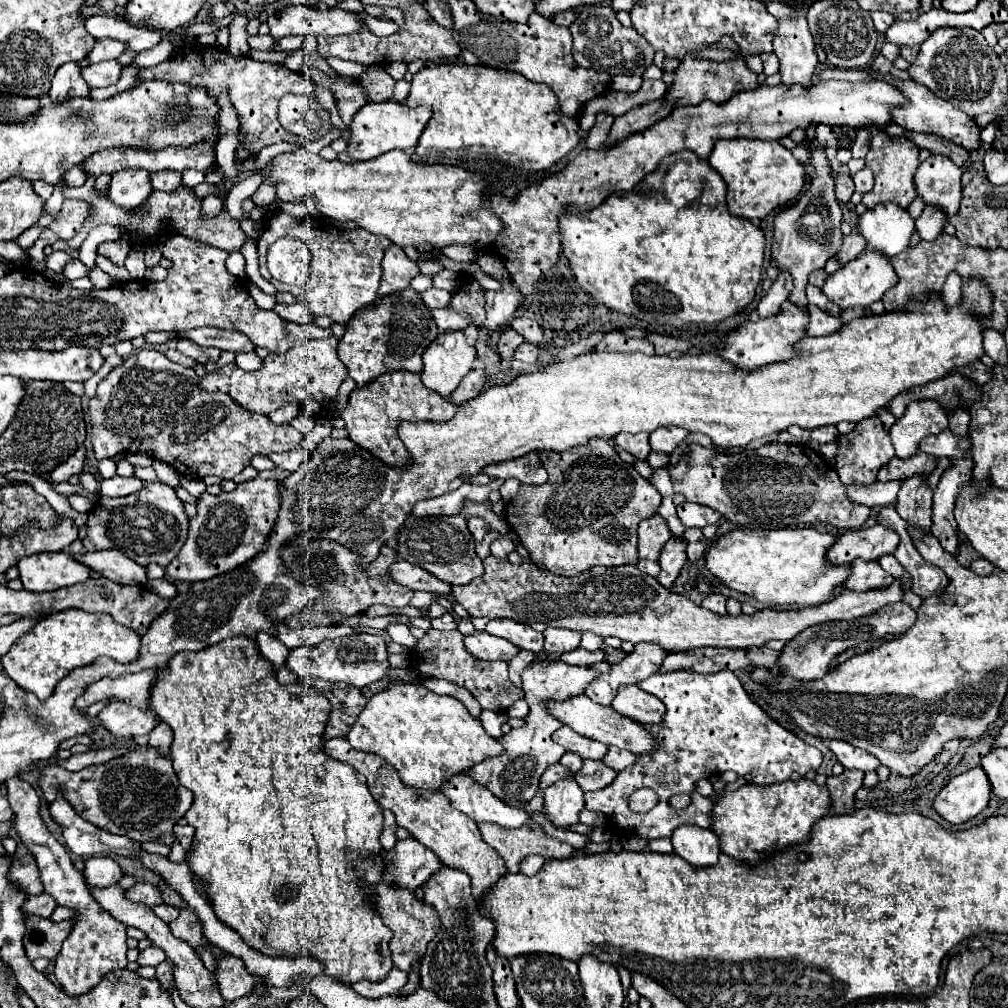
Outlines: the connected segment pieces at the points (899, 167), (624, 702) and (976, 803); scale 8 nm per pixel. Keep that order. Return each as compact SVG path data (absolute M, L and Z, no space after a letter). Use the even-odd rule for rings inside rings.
M870 128L870 152L866 156L866 166L874 172L874 178L876 178L876 184L870 192L866 192L862 196L862 202L868 206L868 208L874 208L874 204L880 204L880 202L894 202L902 208L908 208L910 202L916 198L916 192L914 192L914 172L920 164L920 148L908 140L908 138L894 138L894 136L888 136L886 132L878 132L876 128Z
M638 686L618 688L618 694L612 700L612 708L640 724L662 724L664 720L664 704Z
M982 766L952 778L936 796L936 812L952 824L962 824L980 814L990 802L990 780Z

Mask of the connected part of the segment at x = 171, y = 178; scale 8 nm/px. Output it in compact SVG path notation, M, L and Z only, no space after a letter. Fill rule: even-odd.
M154 172L150 174L152 188L162 190L162 192L174 192L182 184L182 174L180 172Z

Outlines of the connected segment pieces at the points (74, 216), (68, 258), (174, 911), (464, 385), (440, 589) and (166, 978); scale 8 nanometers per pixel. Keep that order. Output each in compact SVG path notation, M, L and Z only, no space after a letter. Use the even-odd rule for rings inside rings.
M64 200L60 214L56 220L48 226L54 234L58 234L62 240L70 240L78 234L82 224L88 220L92 212L92 206L84 200Z
M56 250L56 252L52 252L52 254L46 258L46 266L48 266L48 270L62 272L64 266L66 266L68 262L72 262L72 260L74 260L72 254L68 254L68 252L64 252L64 250Z
M166 902L154 906L152 910L154 910L154 914L156 914L160 920L164 920L166 924L170 924L172 920L176 920L178 914L180 914L180 908L176 908L176 906L172 906L172 904L166 904Z
M476 368L470 374L466 374L460 382L460 386L452 392L452 402L454 404L462 404L466 400L470 400L472 396L478 396L484 390L484 382L486 382L486 374L484 368Z
M398 560L390 566L390 578L396 584L402 584L410 590L426 590L426 592L436 592L436 594L446 594L450 592L450 584L438 580L436 576L432 576L430 572L422 570L416 564L408 564L406 560Z
M162 962L156 968L156 980L160 982L160 988L164 988L164 990L168 990L172 986L172 966L168 962Z

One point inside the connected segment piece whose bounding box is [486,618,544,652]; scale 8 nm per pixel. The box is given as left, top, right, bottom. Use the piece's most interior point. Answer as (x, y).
(527, 638)

